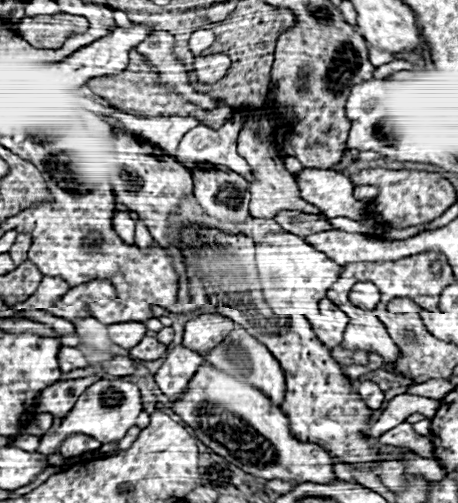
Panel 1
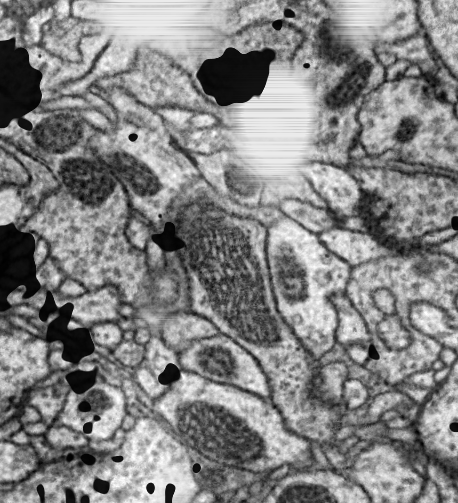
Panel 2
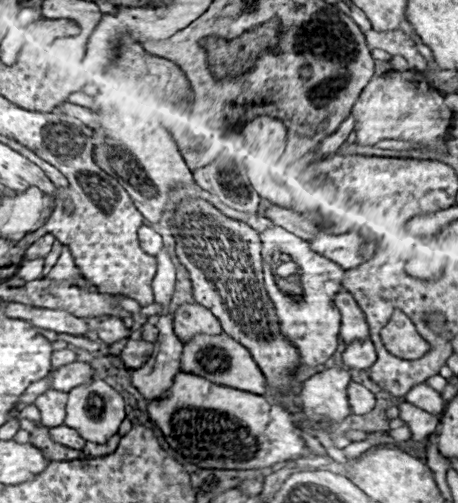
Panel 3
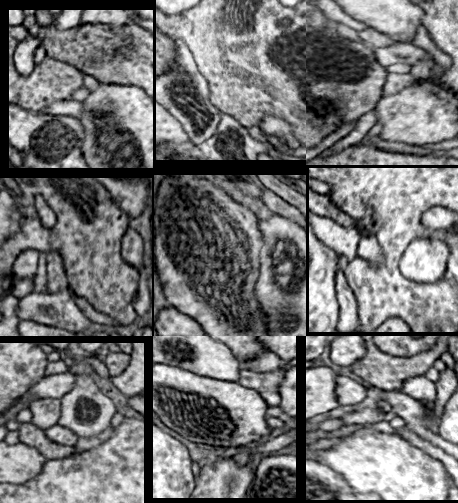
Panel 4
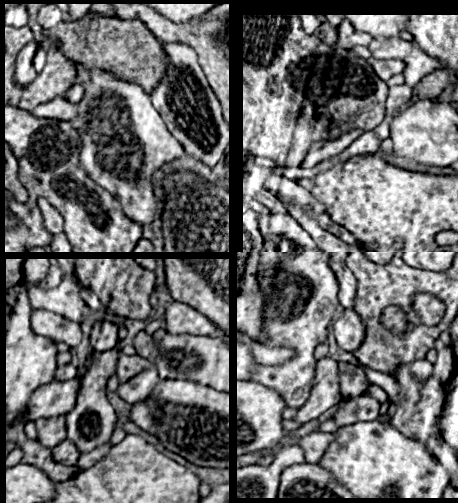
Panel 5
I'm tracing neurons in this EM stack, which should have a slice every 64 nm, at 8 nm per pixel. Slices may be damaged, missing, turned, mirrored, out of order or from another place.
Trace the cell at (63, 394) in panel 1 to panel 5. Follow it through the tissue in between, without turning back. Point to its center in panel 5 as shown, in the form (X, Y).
(52, 433)

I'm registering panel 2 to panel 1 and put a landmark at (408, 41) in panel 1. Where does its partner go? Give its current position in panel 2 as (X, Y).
(411, 34)

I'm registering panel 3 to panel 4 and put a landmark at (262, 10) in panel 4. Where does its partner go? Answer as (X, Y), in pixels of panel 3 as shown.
(273, 2)

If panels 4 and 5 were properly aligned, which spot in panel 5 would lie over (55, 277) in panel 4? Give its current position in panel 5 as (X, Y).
(65, 271)

